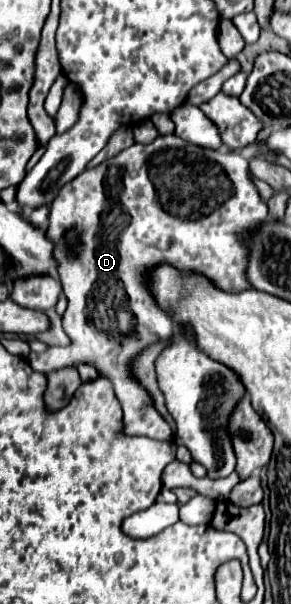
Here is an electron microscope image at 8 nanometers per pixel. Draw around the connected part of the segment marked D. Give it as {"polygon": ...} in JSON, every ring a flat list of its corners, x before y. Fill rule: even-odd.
{"polygon":[[167,134,157,136,147,146,133,144,99,166,85,170,79,178,75,178,75,182,69,182,63,190,59,190,55,202,51,204,47,226,47,238,55,242,59,280,65,296,69,298,69,306,63,314,63,328,73,344,67,348,51,346,43,354,29,354,29,364,33,366,35,362,35,370,43,374,65,366,77,366,81,362,93,364,113,382,115,394,125,408,123,434,171,440,173,432,169,424,153,408,153,402,143,386,129,374,129,362,133,356,145,346,157,342,159,336,171,338,175,326,171,312,155,302,155,296,149,290,149,274,155,266,169,264,181,272,205,276,223,292,237,294,251,290,253,286,247,282,247,234,255,232,263,222,267,222,267,204,259,198,251,182,247,160,237,152,197,148,183,142,175,134],[75,246,81,246,81,250,71,256]]}

